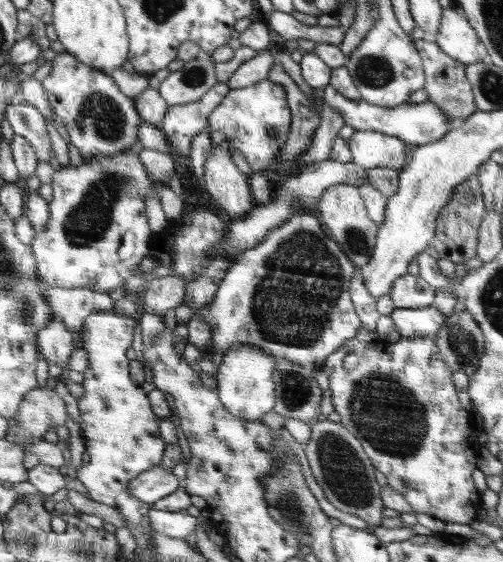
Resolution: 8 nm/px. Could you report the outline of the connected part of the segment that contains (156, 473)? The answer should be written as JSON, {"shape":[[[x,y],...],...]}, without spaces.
{"shape":[[[155,466],[130,479],[128,488],[139,501],[151,505],[171,495],[181,485],[183,483],[173,472],[167,471],[163,466]]]}

